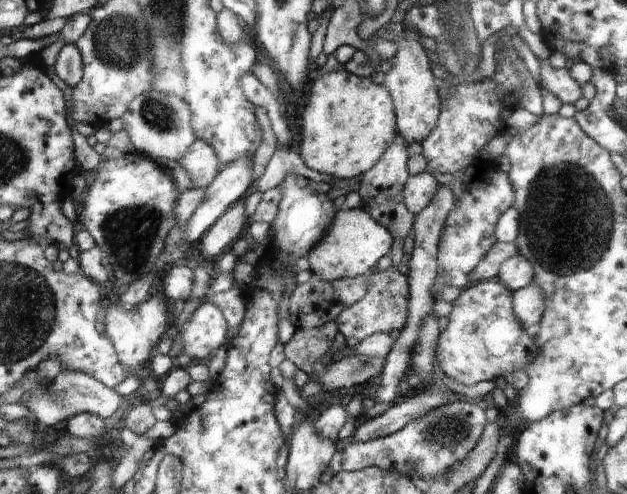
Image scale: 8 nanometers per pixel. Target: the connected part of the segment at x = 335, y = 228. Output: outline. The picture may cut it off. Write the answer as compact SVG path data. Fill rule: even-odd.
M363 207L343 208L335 213L329 228L307 253L309 270L327 282L368 275L384 255L390 256L393 234L376 223Z

